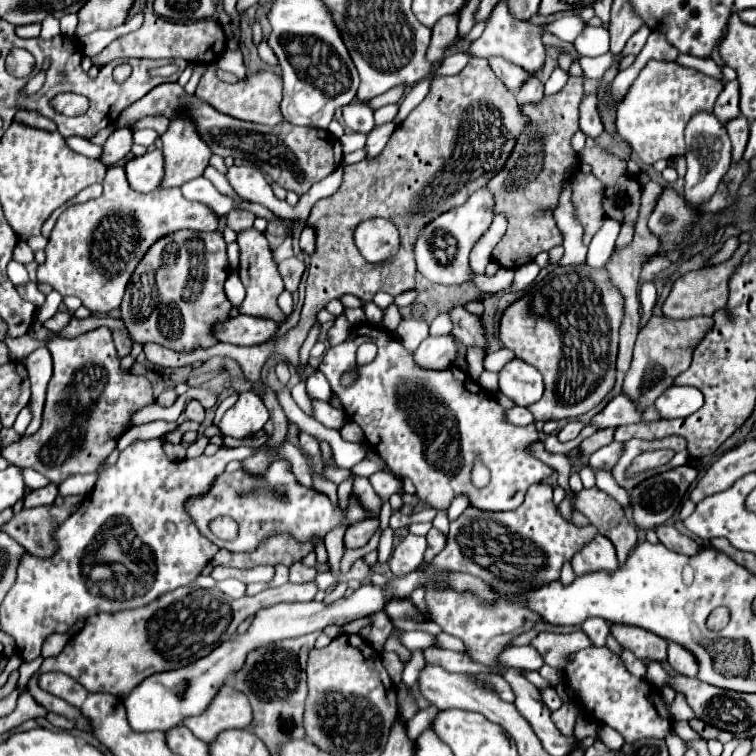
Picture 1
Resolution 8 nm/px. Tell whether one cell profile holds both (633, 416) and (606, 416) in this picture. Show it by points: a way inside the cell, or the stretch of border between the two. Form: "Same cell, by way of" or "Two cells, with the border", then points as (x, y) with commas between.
Same cell, by way of (620, 420)

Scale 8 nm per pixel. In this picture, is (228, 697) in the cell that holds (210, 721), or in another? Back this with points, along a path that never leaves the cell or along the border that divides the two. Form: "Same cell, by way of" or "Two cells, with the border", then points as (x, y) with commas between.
Same cell, by way of (216, 708)

